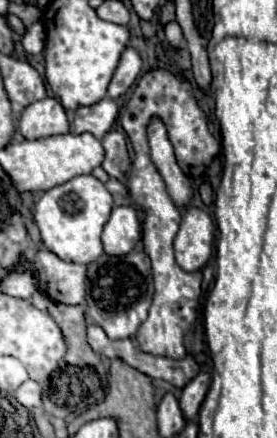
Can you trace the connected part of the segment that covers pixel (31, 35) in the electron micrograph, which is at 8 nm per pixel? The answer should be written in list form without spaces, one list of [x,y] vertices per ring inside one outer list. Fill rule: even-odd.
[[[35,22],[23,34],[23,48],[27,54],[41,54],[43,44],[45,44],[45,28],[41,22]]]

